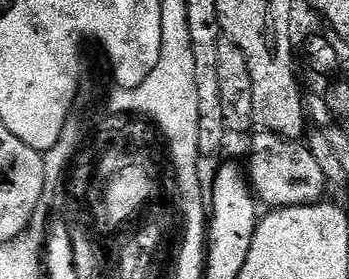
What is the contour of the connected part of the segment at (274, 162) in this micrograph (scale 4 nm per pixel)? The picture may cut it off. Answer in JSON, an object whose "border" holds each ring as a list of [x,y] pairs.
{"border":[[[259,131],[256,134],[251,141],[251,169],[249,165],[249,184],[256,198],[262,204],[264,201],[271,205],[267,207],[316,204],[324,196],[323,188],[328,188],[329,182],[310,148],[299,141],[286,141],[276,133]]]}

